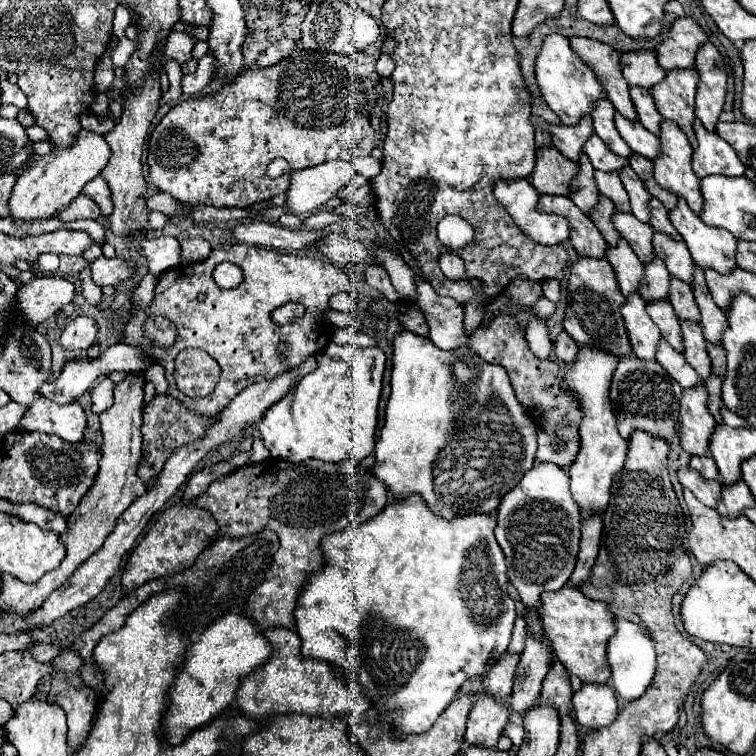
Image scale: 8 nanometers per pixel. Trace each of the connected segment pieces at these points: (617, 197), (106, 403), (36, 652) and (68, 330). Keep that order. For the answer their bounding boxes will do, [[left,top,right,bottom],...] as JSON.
[[596,171,632,213],[92,375,114,415],[26,643,58,663],[60,317,98,351]]

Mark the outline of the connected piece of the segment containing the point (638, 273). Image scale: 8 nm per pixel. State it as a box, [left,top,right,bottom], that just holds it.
[608,239,644,297]

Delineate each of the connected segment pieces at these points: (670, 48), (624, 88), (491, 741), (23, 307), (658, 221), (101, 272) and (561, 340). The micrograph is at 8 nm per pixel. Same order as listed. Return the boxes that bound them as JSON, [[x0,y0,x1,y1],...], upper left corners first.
[[656,17,708,71],[570,37,636,119],[464,695,510,747],[18,275,76,325],[650,199,682,241],[92,257,134,285],[554,333,578,363]]

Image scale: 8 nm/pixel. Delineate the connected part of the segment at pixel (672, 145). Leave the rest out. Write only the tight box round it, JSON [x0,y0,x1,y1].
[654,121,704,215]

